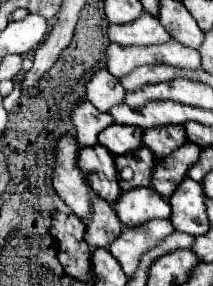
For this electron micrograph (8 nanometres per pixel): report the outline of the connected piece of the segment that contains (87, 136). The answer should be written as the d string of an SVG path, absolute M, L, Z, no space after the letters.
M77 101L71 111L71 123L75 127L75 139L81 147L97 145L97 135L113 123L109 113L97 111L89 101Z

